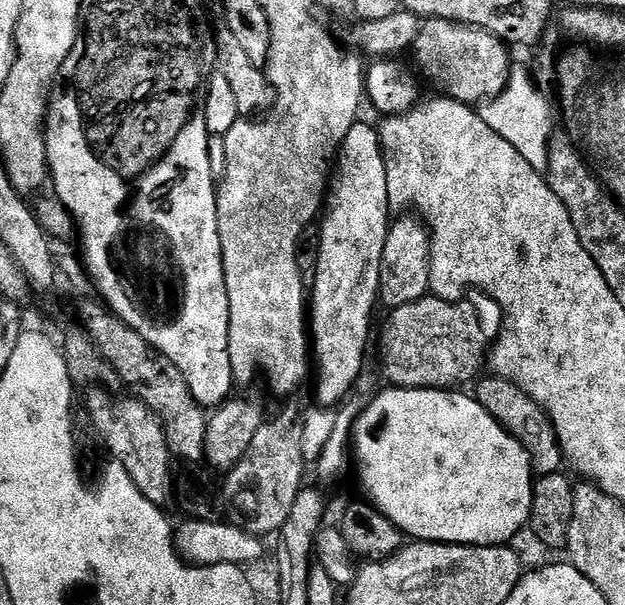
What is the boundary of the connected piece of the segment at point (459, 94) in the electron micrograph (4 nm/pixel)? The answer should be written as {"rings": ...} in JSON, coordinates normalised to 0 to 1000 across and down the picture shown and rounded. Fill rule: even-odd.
{"rings":[[[712,31],[678,35],[670,46],[666,66],[658,78],[658,91],[670,112],[669,121],[680,126],[701,157],[746,172],[763,172],[803,157],[805,145],[818,126],[818,104],[811,99],[813,78],[806,68],[770,46],[747,45]]]}

